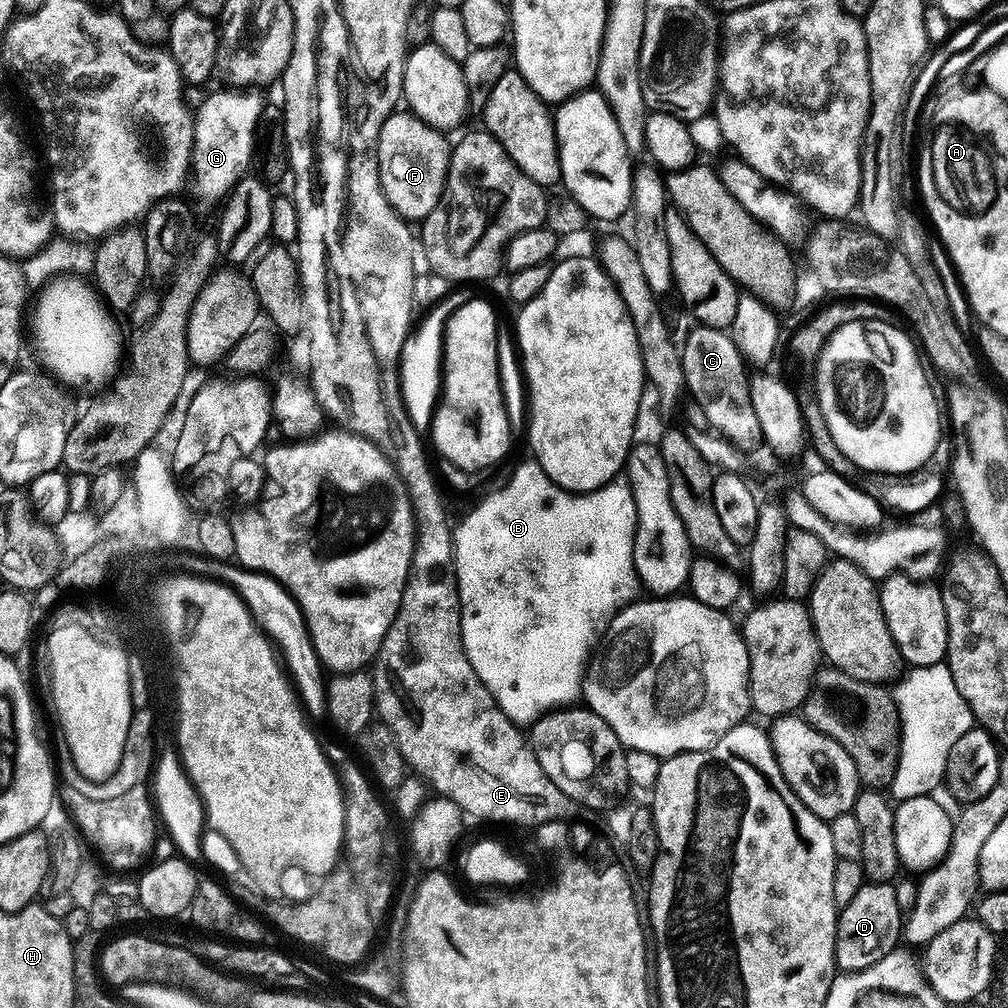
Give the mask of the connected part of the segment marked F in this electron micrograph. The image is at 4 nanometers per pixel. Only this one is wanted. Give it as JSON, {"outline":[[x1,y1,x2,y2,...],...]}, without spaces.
{"outline":[[397,110,386,118,376,143,380,185,390,206,409,222,423,221,434,210,448,179,450,140,439,128,432,128,410,110]]}

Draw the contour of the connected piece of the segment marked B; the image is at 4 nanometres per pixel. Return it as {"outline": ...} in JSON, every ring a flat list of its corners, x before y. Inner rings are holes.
{"outline":[[529,462,529,464,520,464,512,472,512,477,508,480,508,485,505,486,501,492,492,492,464,521,459,525,455,525,454,531,452,533,452,547,454,549,454,567,456,570,456,589,460,595,460,600,458,603,458,627,460,633,462,634,462,642,464,643,464,658,470,662,473,673,480,679,480,683,486,686,486,690,491,694,492,697,496,699,497,708,504,711,504,715,512,719,513,724,517,726,532,726,539,720,542,714,551,713,553,710,563,709,565,706,571,705,572,700,581,695,582,692,582,681,585,679,586,670,584,672,584,663,588,660,588,655,592,652,592,643,596,639,600,640,602,633,608,627,611,622,612,617,616,615,618,611,627,607,633,601,641,595,642,585,640,583,640,577,636,574,636,563,632,555,634,554,634,538,636,537,636,503,632,497,632,491,629,490,627,483,624,482,609,482,601,486,601,488,596,488,592,492,568,492,564,488,559,488,553,480,546,475,542,469,540,469,539,464,535,462]]}

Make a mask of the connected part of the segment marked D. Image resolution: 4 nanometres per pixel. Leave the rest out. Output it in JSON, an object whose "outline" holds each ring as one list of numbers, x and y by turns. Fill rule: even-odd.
{"outline":[[866,882,858,895,851,900,850,906,839,909,836,921,836,966,841,973,860,972,878,962,886,954,897,951,902,940,902,911,898,906,898,894,895,883,873,884]]}

